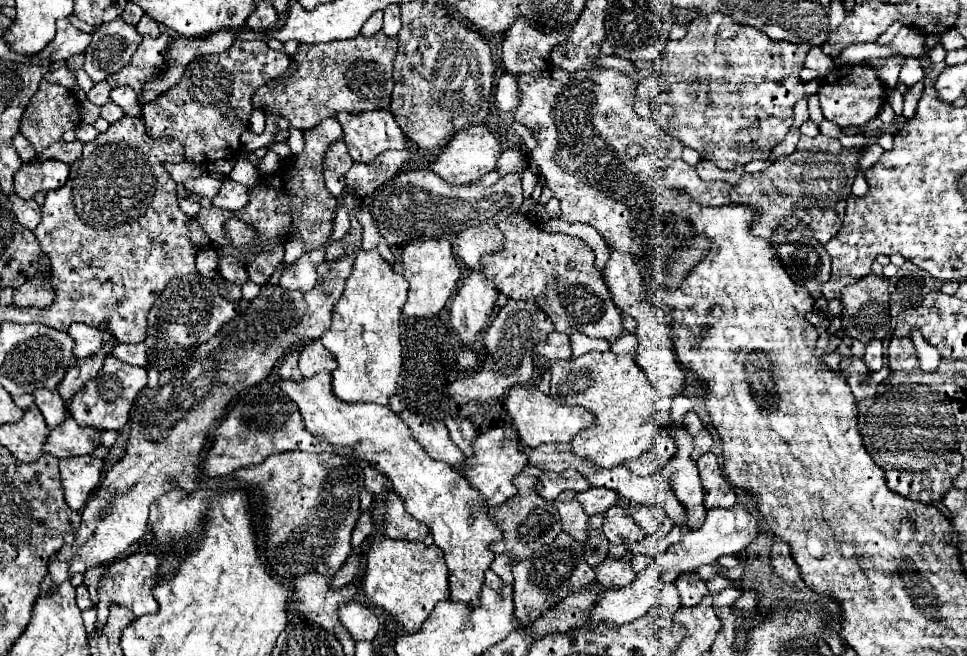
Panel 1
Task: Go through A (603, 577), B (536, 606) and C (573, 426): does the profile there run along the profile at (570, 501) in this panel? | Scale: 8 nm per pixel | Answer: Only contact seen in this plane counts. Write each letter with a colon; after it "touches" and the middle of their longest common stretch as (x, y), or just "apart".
A: apart
B: touches (573, 536)
C: apart

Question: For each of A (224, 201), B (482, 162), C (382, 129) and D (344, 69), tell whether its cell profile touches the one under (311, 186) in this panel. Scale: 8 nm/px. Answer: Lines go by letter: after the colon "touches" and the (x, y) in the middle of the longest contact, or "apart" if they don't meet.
A: touches (247, 202)
B: apart
C: touches (341, 126)
D: touches (319, 123)

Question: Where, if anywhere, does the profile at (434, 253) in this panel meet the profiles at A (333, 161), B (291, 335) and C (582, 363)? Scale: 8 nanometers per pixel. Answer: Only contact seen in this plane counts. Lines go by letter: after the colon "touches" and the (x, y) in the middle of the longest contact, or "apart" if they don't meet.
A: apart
B: apart
C: apart

